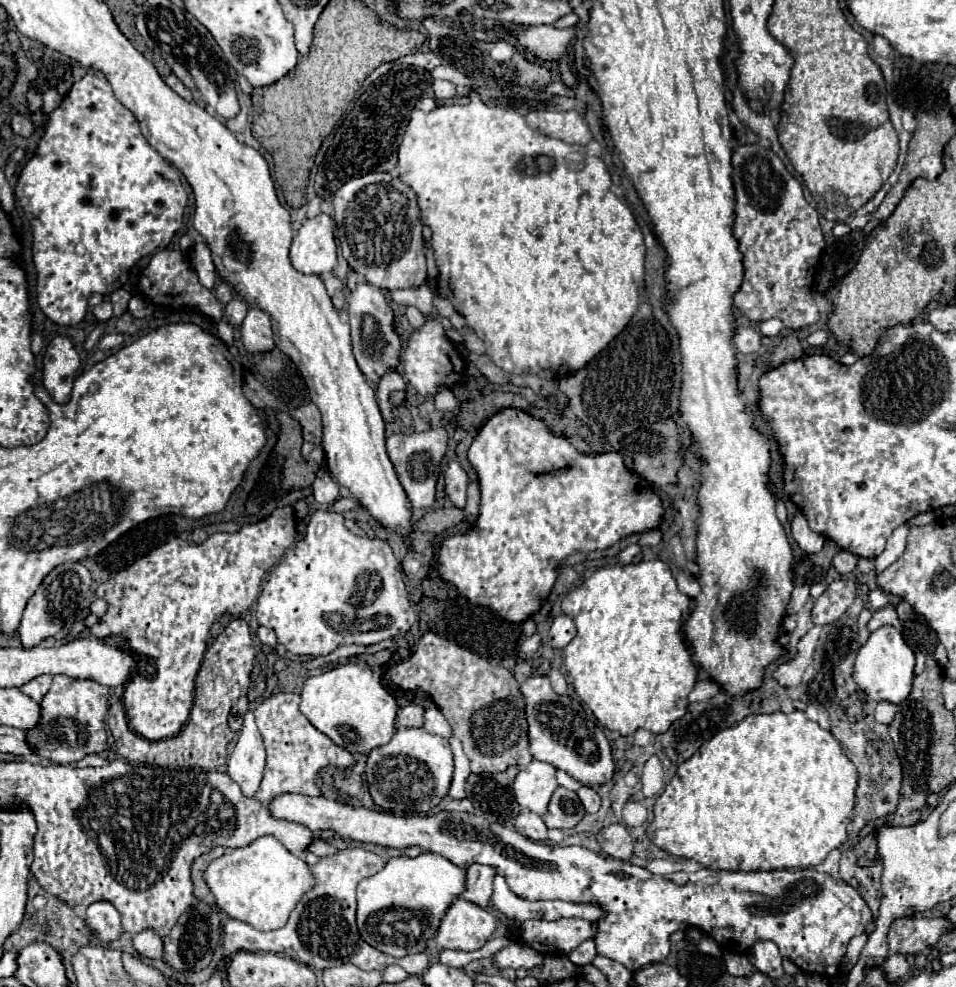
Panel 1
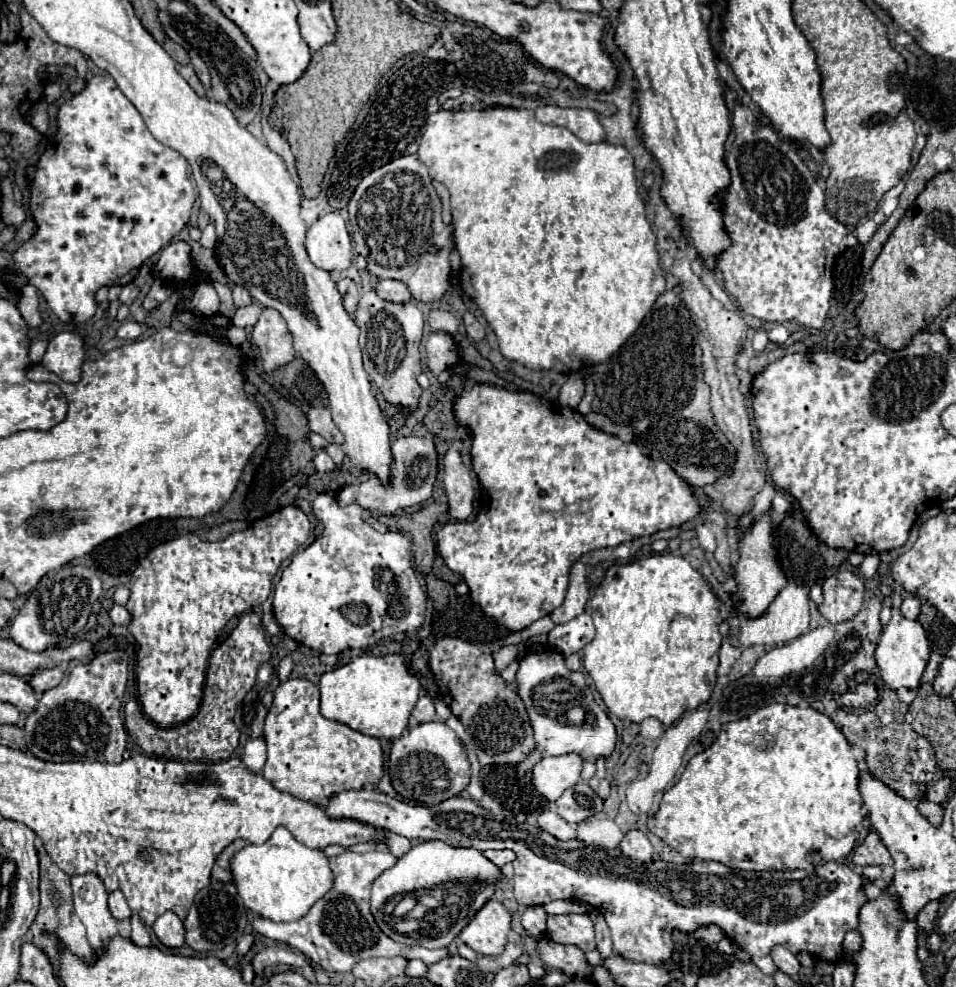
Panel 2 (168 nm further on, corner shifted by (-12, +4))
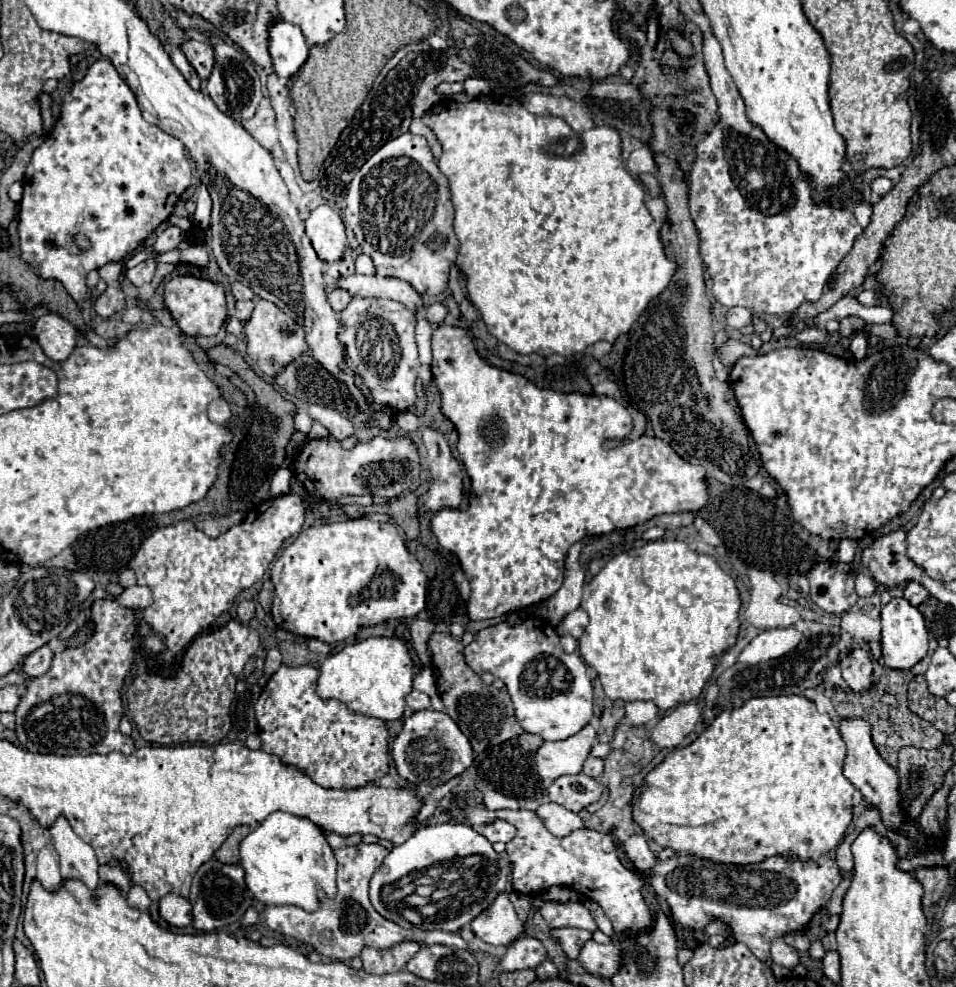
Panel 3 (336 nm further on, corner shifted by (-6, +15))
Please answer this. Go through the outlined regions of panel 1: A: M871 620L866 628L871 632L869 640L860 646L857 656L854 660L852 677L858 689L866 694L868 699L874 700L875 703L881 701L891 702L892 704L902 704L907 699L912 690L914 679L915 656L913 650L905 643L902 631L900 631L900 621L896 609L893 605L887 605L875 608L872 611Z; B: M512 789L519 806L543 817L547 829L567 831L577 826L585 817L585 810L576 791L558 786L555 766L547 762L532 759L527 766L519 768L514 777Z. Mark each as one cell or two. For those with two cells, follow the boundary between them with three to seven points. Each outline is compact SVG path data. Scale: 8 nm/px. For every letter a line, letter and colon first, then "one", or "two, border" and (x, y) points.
A: two, border (898, 628), (893, 625), (881, 625), (871, 633)
B: two, border (558, 786), (550, 795), (546, 812), (543, 816)

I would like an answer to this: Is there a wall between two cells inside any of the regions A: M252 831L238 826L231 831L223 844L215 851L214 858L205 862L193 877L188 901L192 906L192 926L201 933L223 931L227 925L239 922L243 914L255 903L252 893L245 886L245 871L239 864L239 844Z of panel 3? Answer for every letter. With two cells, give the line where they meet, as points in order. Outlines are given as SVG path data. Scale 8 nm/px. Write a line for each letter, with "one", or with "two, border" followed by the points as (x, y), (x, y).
A: two, border (214, 858), (226, 864), (238, 864)

